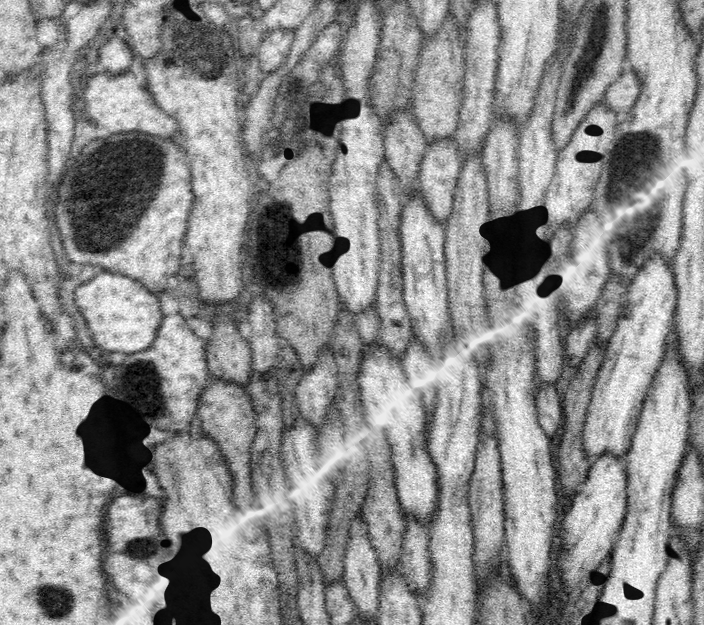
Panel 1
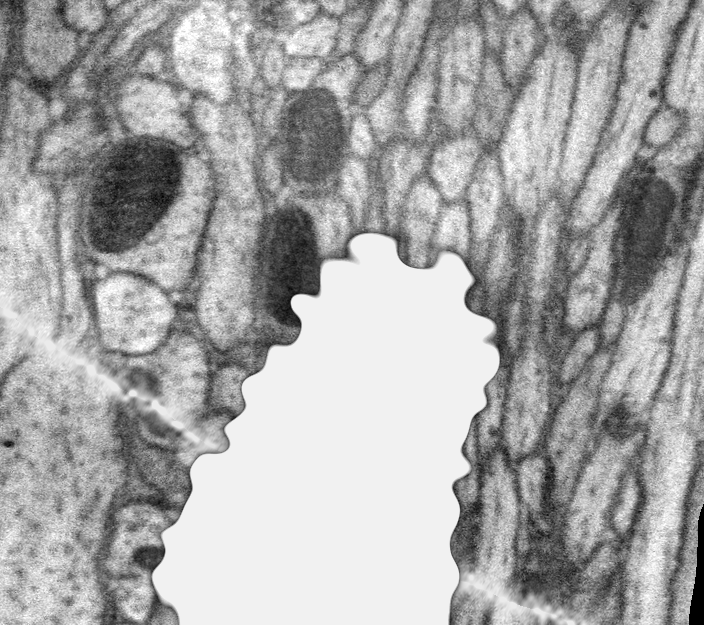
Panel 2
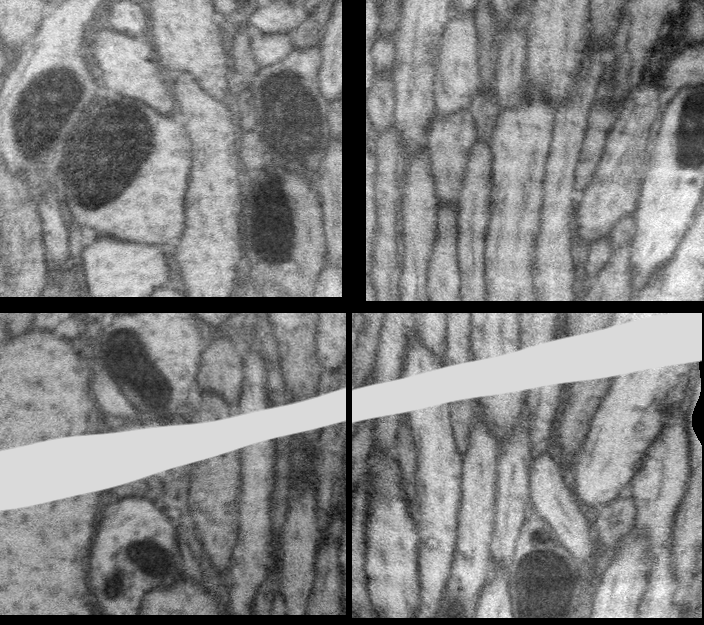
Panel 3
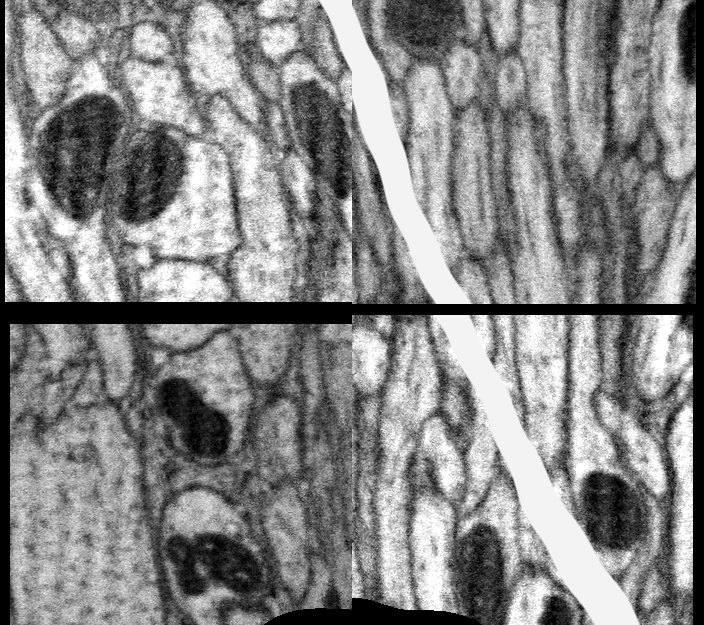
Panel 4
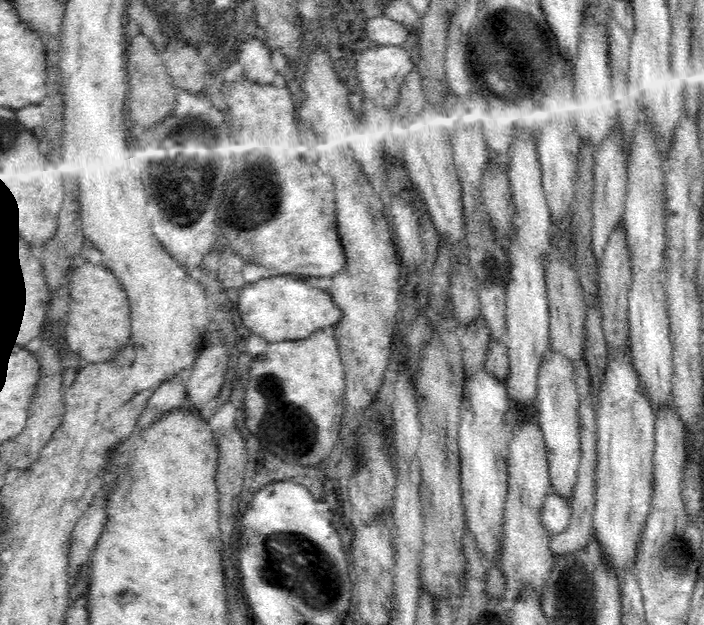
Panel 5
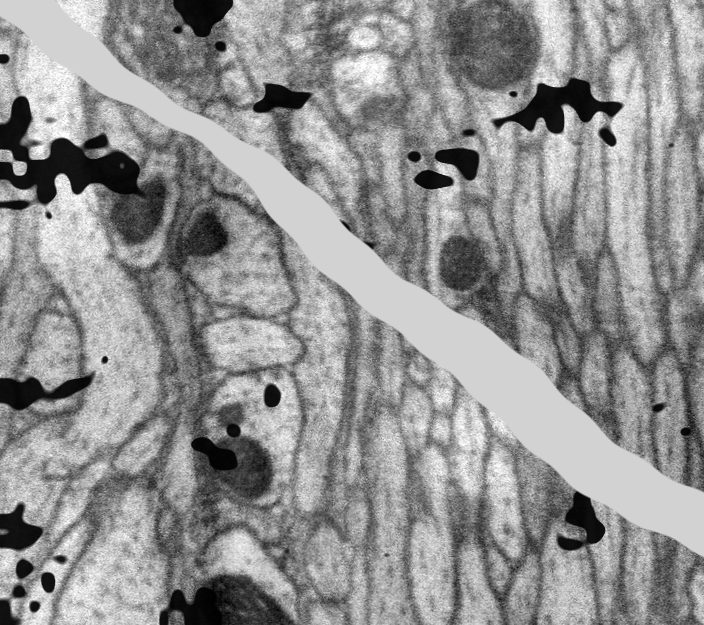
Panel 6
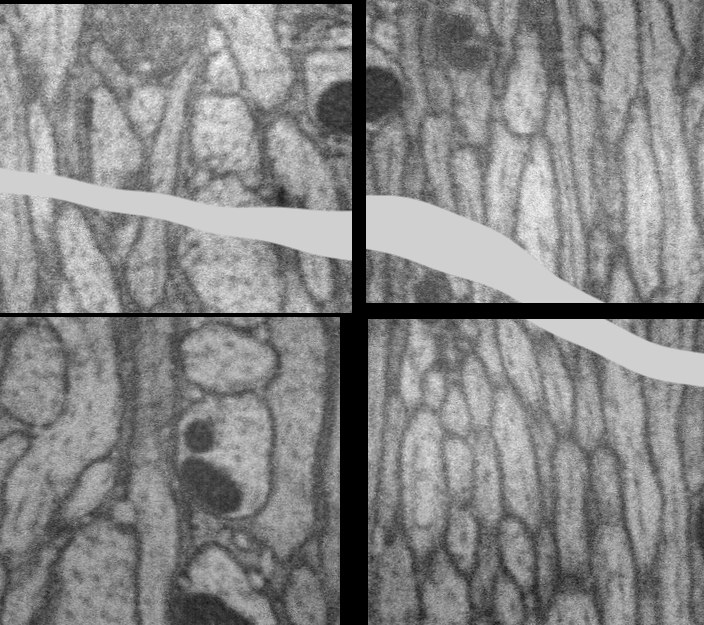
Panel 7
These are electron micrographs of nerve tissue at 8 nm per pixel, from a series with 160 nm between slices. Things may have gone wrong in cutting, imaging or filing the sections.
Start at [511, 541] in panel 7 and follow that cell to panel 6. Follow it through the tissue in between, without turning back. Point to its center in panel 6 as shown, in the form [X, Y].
[505, 524]

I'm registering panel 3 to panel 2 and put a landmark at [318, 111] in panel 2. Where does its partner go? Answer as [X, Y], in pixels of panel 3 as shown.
[291, 74]

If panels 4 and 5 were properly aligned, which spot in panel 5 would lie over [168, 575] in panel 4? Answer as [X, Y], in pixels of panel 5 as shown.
[236, 563]

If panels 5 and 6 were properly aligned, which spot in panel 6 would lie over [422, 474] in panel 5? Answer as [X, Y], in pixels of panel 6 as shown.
[366, 510]

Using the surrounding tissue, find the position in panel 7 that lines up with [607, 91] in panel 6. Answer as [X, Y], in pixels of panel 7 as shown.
[581, 91]

